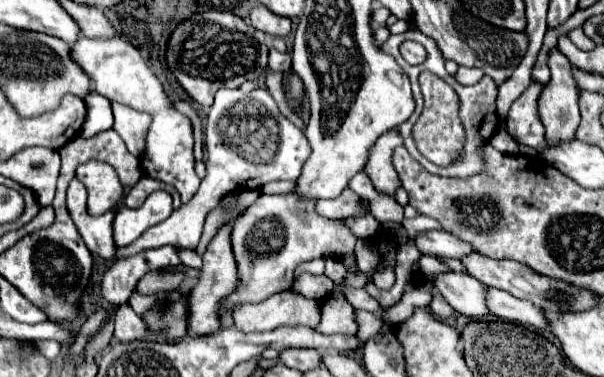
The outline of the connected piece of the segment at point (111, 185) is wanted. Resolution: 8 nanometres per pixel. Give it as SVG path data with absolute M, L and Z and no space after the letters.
M88 160L78 166L76 178L88 190L88 212L100 216L124 196L124 188L118 180L118 174L112 166L98 160Z

